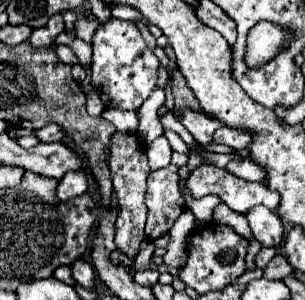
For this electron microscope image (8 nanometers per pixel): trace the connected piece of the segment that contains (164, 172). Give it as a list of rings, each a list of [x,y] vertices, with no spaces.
[[[169,165],[149,173],[145,205],[149,207],[145,223],[145,239],[155,241],[165,235],[175,219],[185,209],[185,199],[179,193],[179,167]]]

